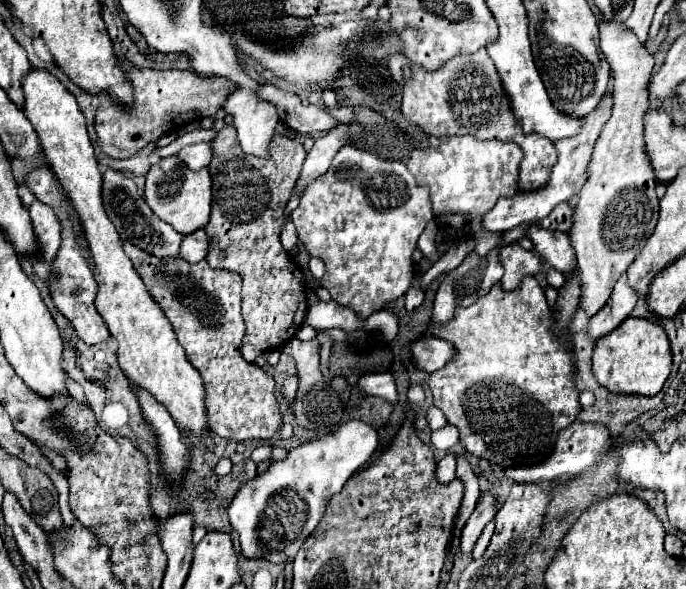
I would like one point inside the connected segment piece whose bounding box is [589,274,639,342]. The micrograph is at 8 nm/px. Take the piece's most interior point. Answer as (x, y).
(622, 301)

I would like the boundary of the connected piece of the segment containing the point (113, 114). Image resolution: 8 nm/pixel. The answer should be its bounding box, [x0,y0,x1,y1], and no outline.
[95,66,237,158]

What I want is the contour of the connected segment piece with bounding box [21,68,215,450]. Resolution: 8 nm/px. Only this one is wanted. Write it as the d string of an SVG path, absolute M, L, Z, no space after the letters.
M31 68L27 78L23 78L21 88L25 94L23 112L37 132L41 148L47 156L47 162L55 170L57 180L79 212L93 258L93 274L99 284L97 310L107 322L111 336L119 344L117 358L121 370L133 386L147 390L159 404L163 404L179 428L189 430L209 450L215 450L215 442L207 424L207 394L203 378L199 370L195 370L187 360L185 350L175 338L171 322L165 318L157 302L147 292L143 280L131 266L129 256L123 252L123 242L103 210L101 170L97 168L95 152L85 128L85 118L75 102L75 96L43 68Z

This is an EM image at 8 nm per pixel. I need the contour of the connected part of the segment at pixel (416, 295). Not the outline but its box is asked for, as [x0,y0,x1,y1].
[405,288,423,312]

